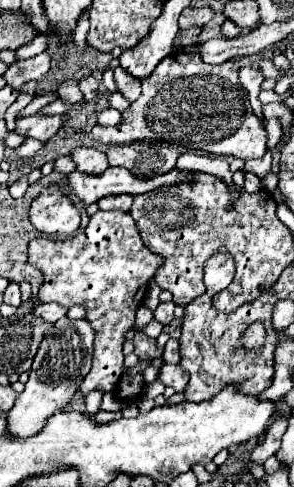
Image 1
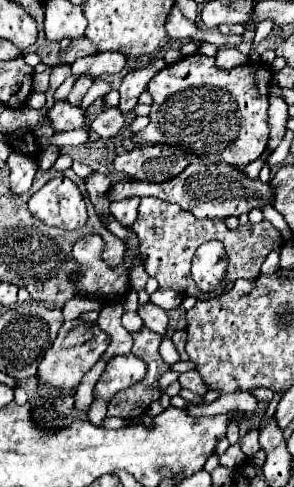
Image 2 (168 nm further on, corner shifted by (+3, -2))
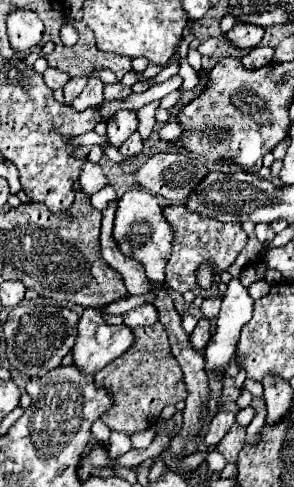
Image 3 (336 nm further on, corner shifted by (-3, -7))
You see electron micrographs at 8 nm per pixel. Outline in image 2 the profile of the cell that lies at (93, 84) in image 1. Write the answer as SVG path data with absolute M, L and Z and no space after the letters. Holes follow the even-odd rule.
M102 97L88 107L88 117L92 119L92 131L100 137L116 137L128 125L128 119L118 109L104 109Z

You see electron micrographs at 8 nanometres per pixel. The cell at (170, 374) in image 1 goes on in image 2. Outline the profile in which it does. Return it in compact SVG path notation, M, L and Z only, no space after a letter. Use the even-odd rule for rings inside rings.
M188 371L188 373L180 373L180 385L184 389L190 389L192 393L198 393L198 395L206 395L208 393L208 385L202 381L200 373L198 371Z

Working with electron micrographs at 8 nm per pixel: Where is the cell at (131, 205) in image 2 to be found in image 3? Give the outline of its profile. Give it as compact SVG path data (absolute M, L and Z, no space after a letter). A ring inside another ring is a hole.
M146 190L126 192L118 200L118 210L116 210L116 220L114 220L114 238L126 256L136 258L138 262L144 264L148 280L164 282L164 264L166 264L166 258L170 256L172 228L164 220L162 208L158 206L156 196L152 196Z

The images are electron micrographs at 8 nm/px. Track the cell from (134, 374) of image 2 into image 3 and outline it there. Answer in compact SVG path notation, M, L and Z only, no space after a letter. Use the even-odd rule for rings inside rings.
M110 432L110 446L108 446L108 452L110 452L112 458L118 458L118 456L126 454L130 448L132 448L130 438L124 436L124 432Z

